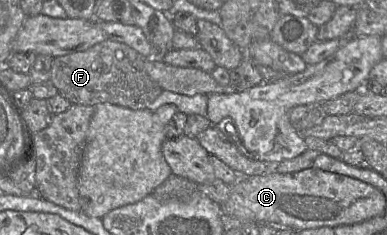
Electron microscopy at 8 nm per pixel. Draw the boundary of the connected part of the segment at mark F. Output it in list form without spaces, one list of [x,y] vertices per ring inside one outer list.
[[[107,39],[85,51],[53,58],[50,80],[71,104],[110,103],[132,110],[147,109],[163,89],[147,74],[146,59],[130,46]]]

